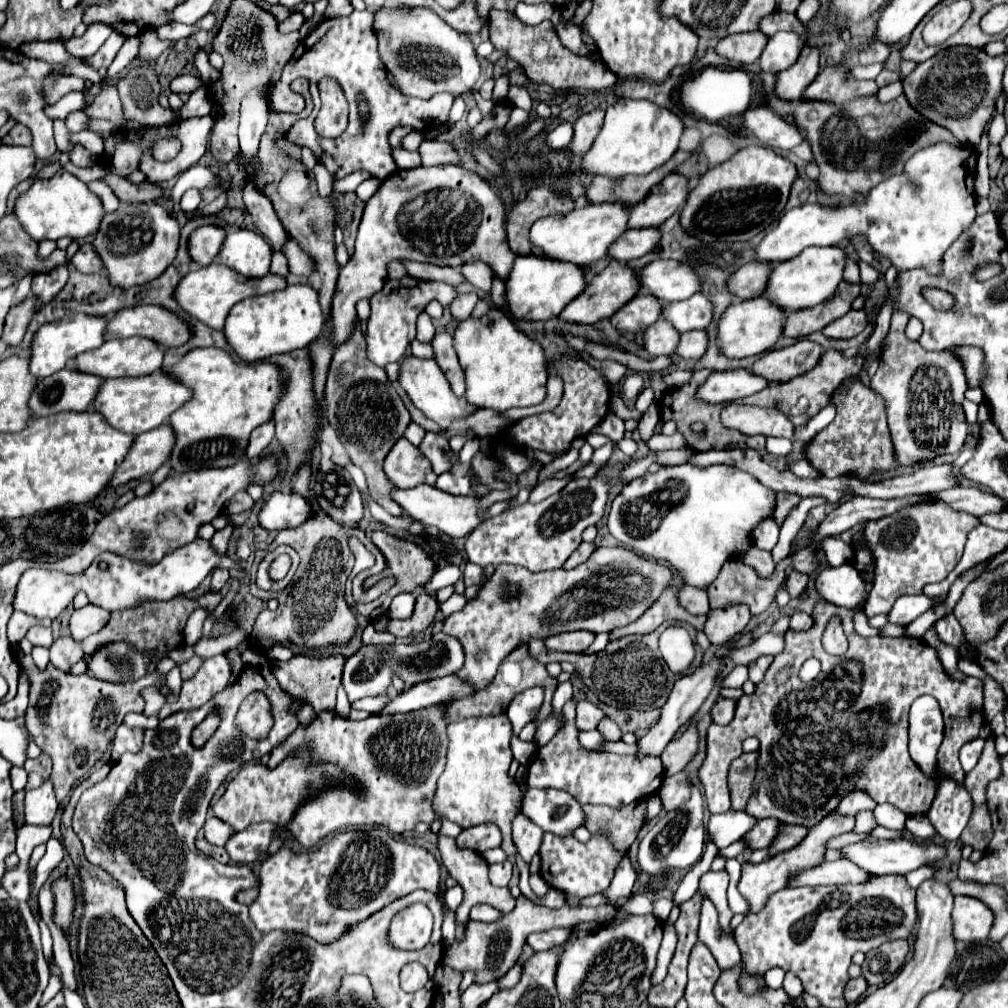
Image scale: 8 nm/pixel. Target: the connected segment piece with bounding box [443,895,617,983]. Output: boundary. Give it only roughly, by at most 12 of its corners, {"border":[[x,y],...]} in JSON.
{"border":[[527,897],[495,923],[469,921],[443,963],[503,977],[529,933],[609,923],[611,905],[549,909]]}

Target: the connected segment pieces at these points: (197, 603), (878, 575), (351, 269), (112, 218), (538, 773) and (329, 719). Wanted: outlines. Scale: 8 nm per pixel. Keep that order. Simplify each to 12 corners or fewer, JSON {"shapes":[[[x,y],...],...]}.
{"shapes":[[[221,593],[147,601],[115,611],[83,651],[127,641],[161,653],[183,645],[191,611],[213,611]],[[941,501],[865,525],[871,619],[959,563],[977,517]],[[459,165],[401,169],[367,201],[329,329],[411,259],[515,261],[505,205]],[[159,203],[121,205],[95,235],[109,281],[171,265],[181,227]],[[575,699],[537,749],[527,787],[621,807],[661,787],[659,757],[587,751]],[[447,707],[351,721],[317,713],[309,743],[361,789],[329,789],[289,825],[307,849],[341,831],[435,821]]]}

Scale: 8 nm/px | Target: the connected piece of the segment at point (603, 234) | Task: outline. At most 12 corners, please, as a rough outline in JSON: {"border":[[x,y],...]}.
{"border":[[593,203],[531,227],[545,257],[593,265],[629,229],[631,205]]}

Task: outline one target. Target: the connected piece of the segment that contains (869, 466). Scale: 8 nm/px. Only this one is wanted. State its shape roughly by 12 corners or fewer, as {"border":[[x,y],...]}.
{"border":[[847,379],[805,447],[825,477],[895,467],[883,399]]}

